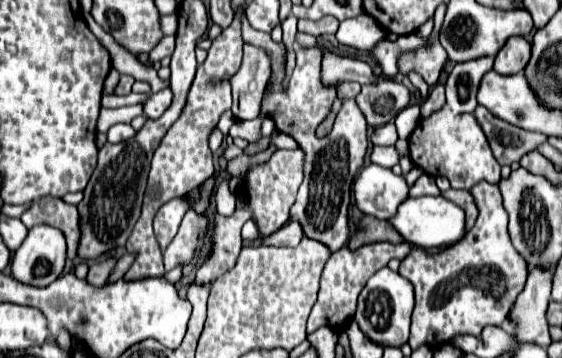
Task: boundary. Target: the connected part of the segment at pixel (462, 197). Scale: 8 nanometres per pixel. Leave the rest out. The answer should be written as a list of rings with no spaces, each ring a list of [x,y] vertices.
[[[449,189],[449,191],[445,191],[443,195],[449,197],[449,199],[453,199],[459,207],[465,209],[465,213],[467,213],[467,229],[471,229],[473,223],[475,223],[477,217],[479,217],[479,209],[477,209],[477,205],[475,205],[475,201],[473,201],[473,195],[471,195],[467,189]]]

